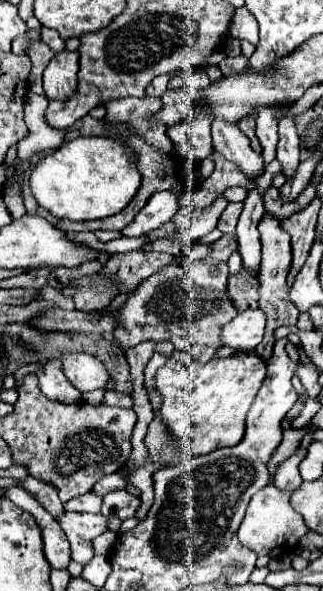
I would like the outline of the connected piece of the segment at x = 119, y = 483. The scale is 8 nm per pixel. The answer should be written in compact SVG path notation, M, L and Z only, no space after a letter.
M113 473L113 475L105 475L105 477L101 477L101 479L93 485L91 493L103 497L105 493L109 493L109 491L117 491L117 489L125 489L125 479L123 479L121 473Z

